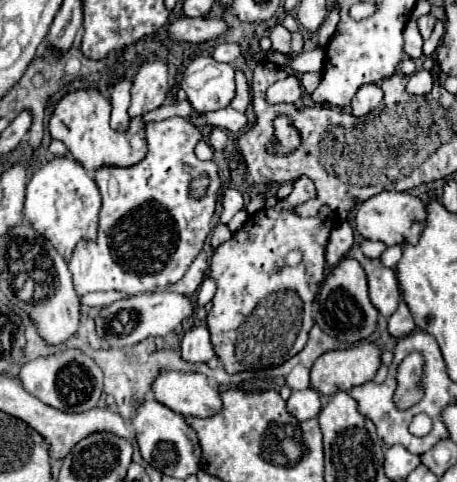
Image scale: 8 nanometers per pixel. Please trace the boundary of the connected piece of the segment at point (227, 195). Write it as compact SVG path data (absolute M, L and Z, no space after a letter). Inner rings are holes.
M227 189L223 193L223 213L221 213L221 223L231 221L231 217L243 209L243 197L237 189Z

